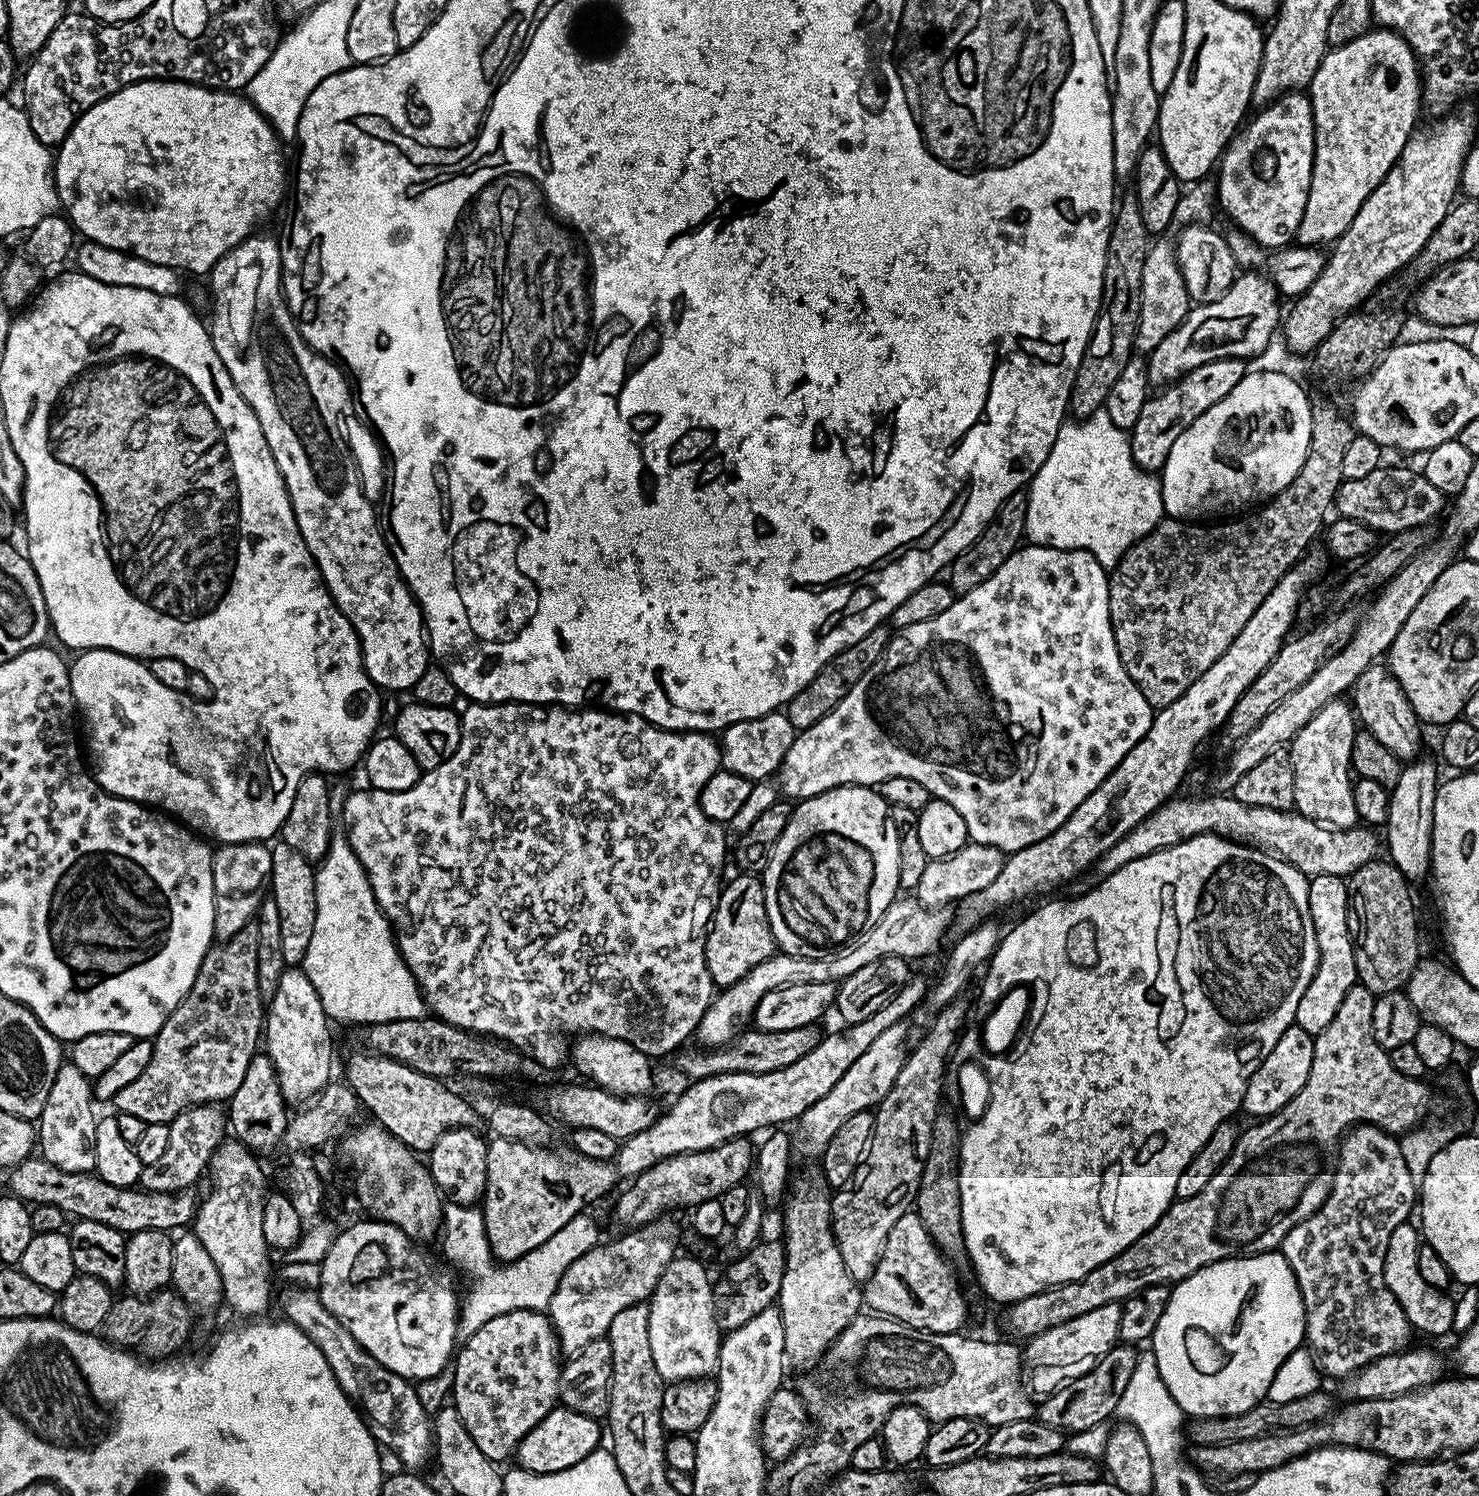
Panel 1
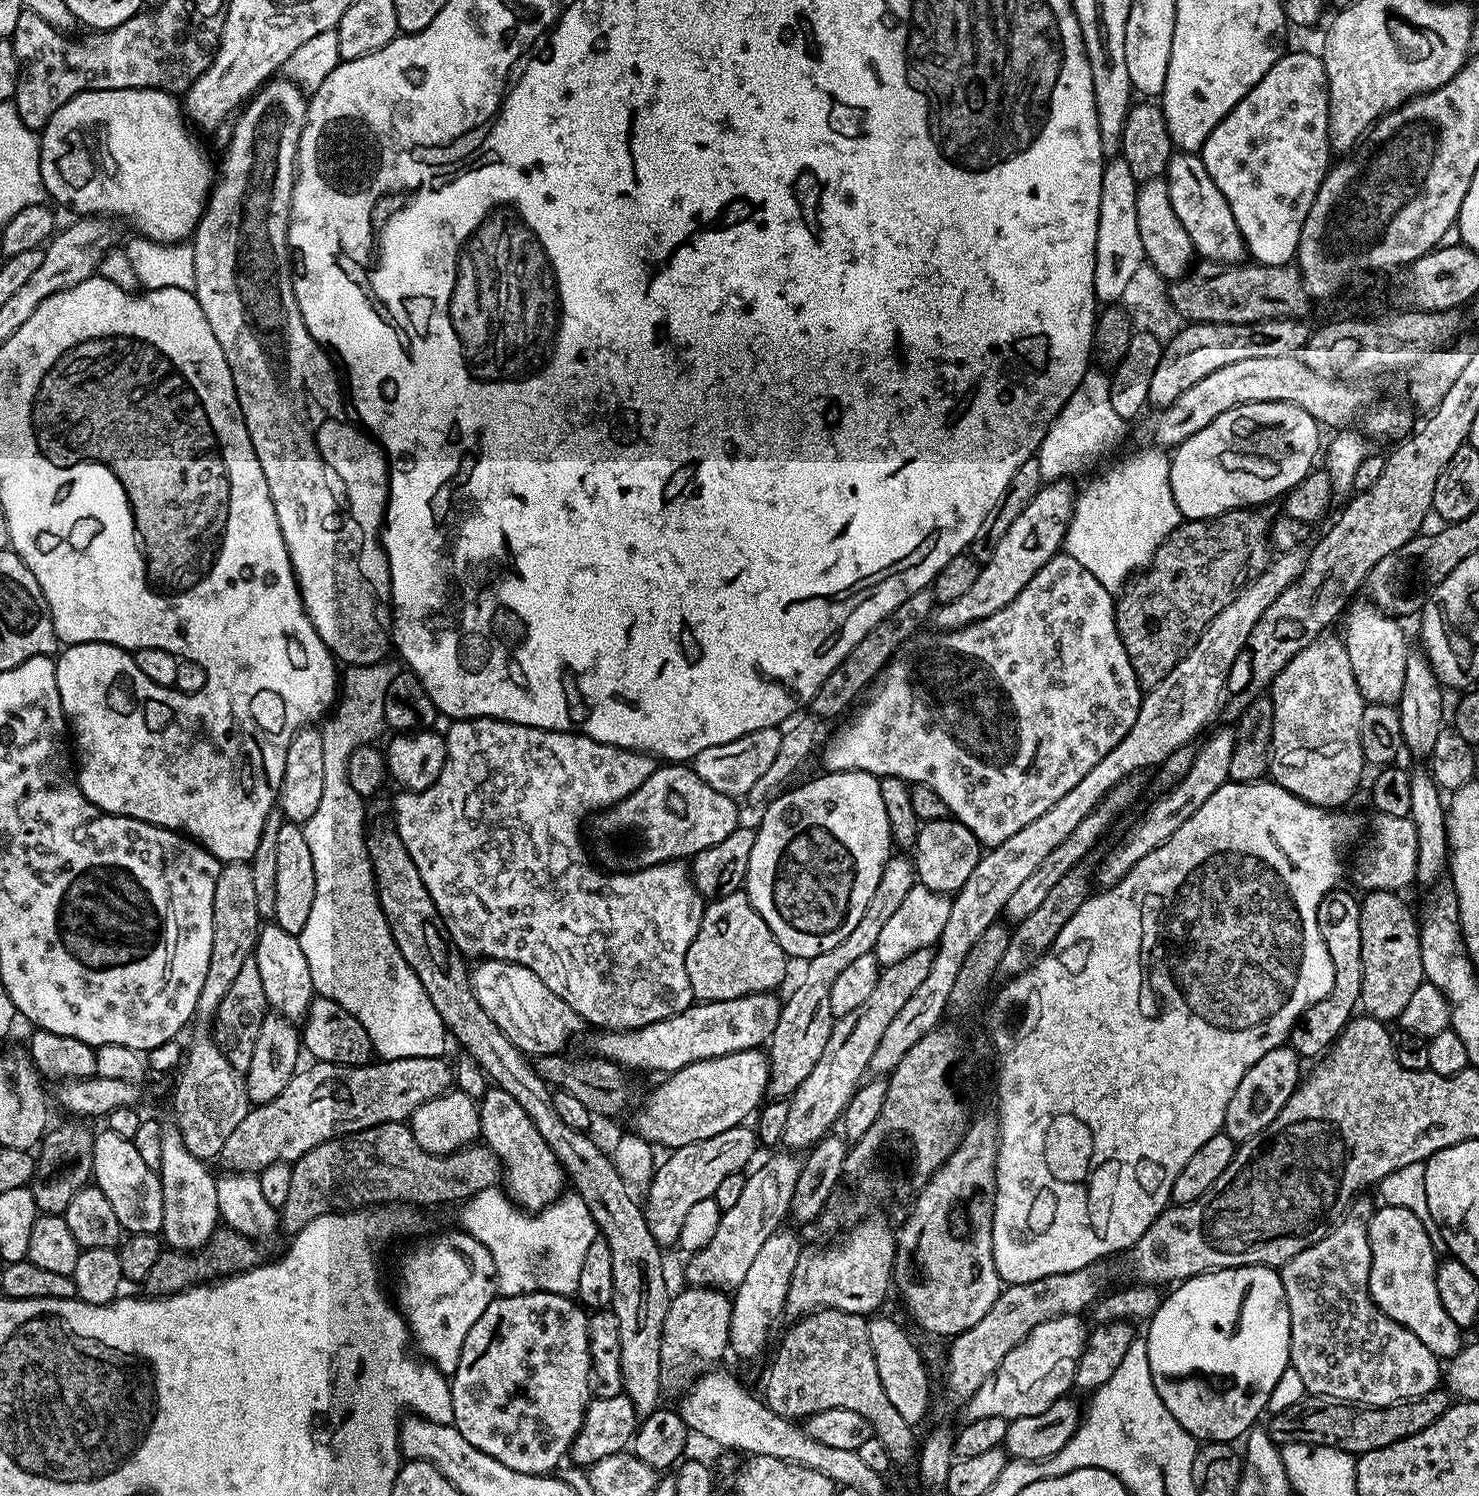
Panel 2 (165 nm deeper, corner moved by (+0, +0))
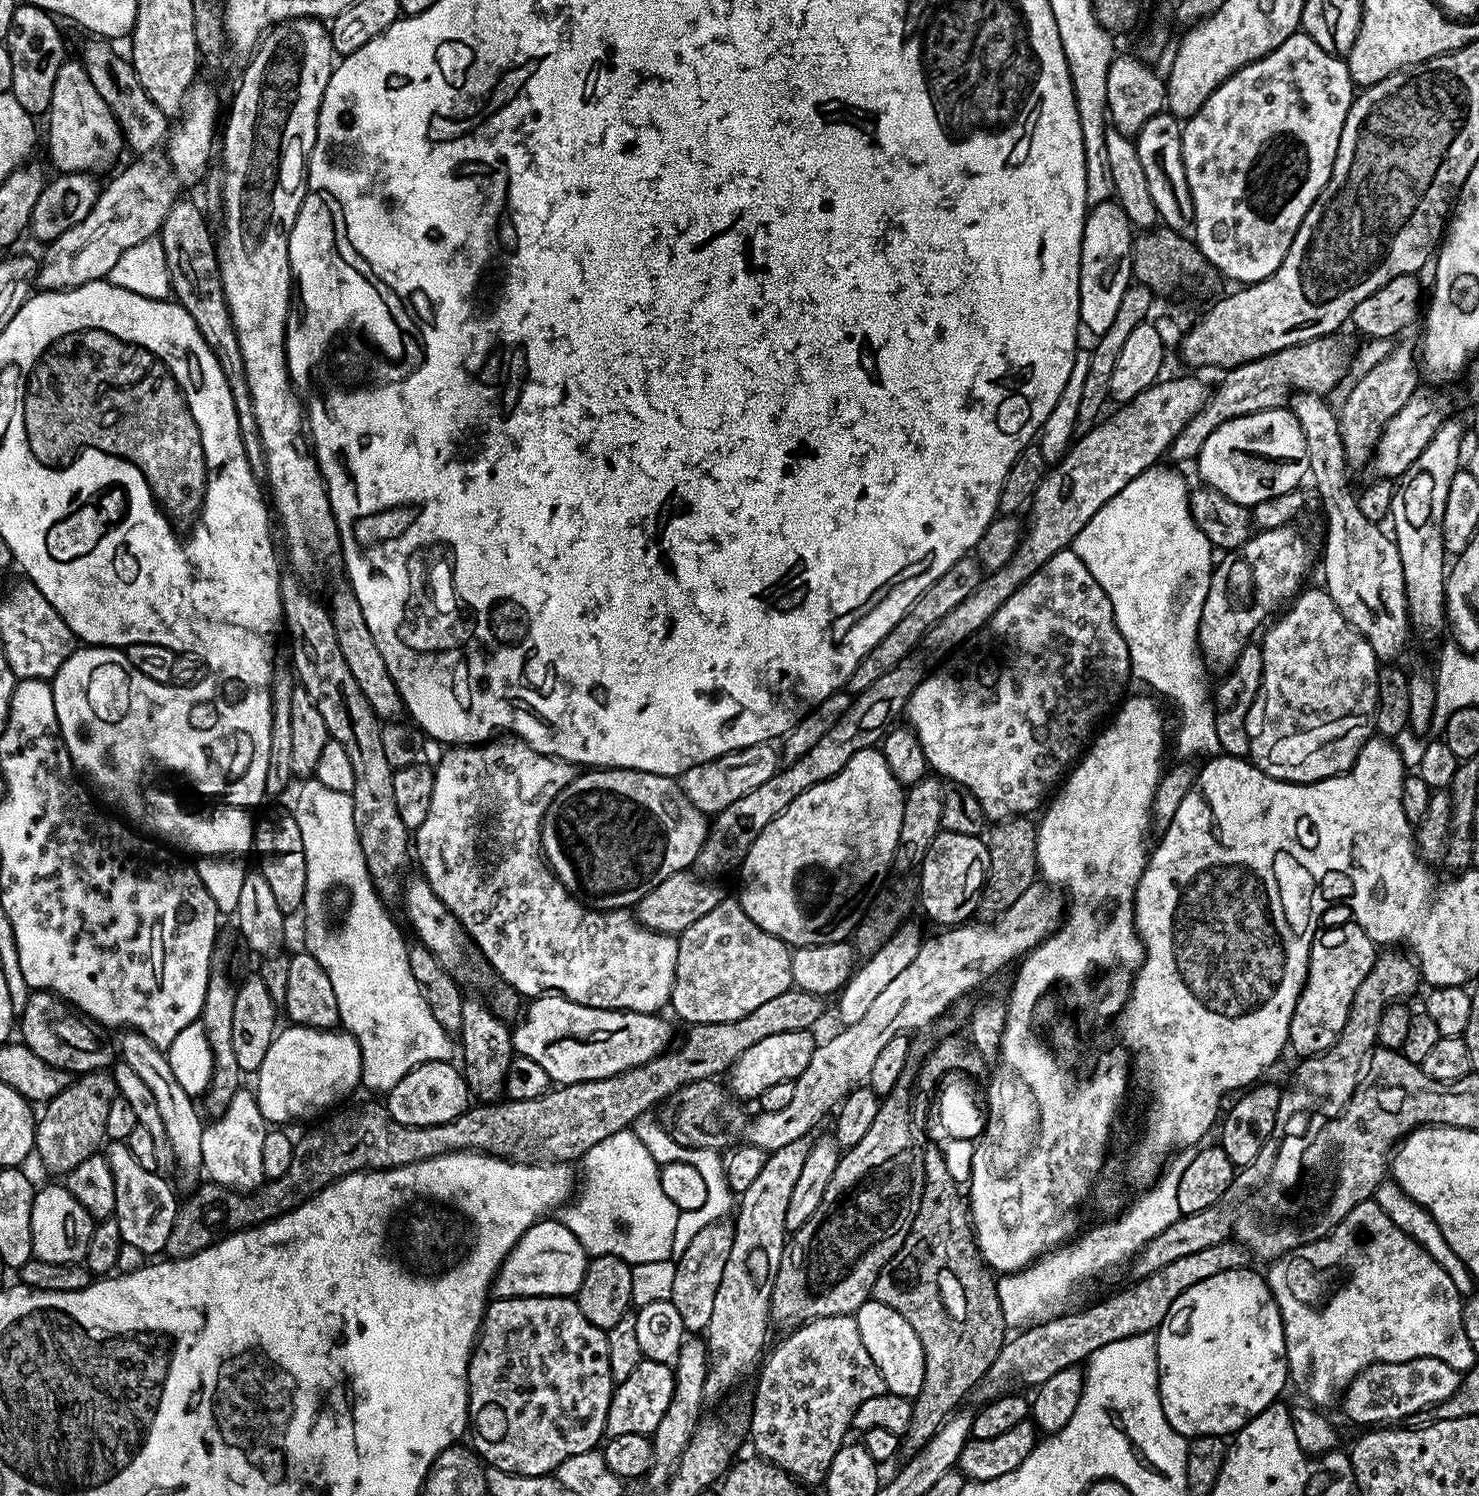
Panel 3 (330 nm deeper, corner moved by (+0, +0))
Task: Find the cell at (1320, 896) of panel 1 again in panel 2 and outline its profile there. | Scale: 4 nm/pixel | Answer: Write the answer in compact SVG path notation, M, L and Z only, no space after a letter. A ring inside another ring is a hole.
M1333 890L1325 894L1318 906L1318 930L1322 942L1326 942L1326 950L1330 954L1330 962L1334 966L1334 986L1326 998L1322 998L1317 1004L1312 1004L1296 1020L1290 1037L1290 1047L1302 1058L1316 1056L1320 1058L1332 1047L1332 1043L1338 1039L1340 1032L1352 1019L1360 1004L1360 987L1362 986L1362 943L1359 930L1359 914L1361 901L1354 898L1348 892Z

